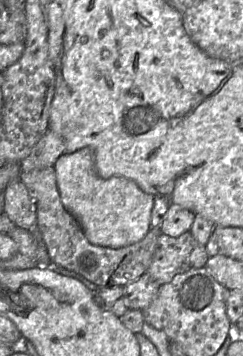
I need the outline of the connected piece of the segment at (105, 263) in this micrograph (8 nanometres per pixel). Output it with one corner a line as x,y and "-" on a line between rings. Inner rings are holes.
54,166
29,172
21,171
20,179
36,206
36,228
54,263
82,275
99,287
112,285
125,287
147,272
162,233
160,228
151,227
144,238
124,247
94,245
88,241
78,221
62,204

